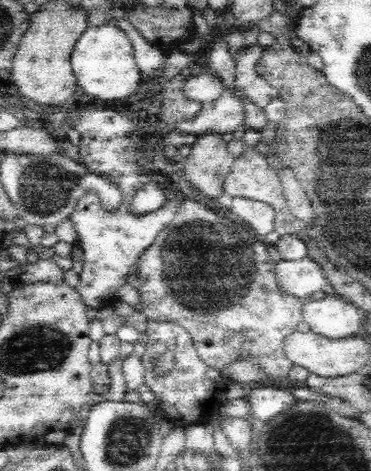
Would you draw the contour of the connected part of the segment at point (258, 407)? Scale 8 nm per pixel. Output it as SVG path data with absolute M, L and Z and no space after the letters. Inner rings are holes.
M275 385L261 386L245 392L242 398L258 421L269 421L283 409L289 409L297 399L287 389L275 389Z

